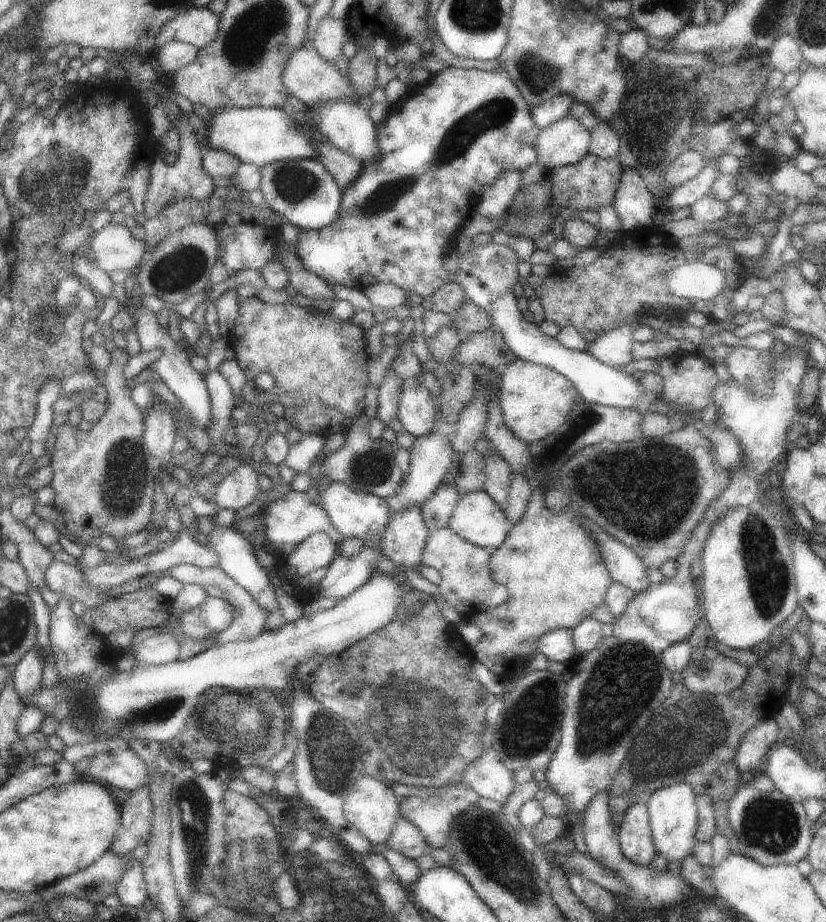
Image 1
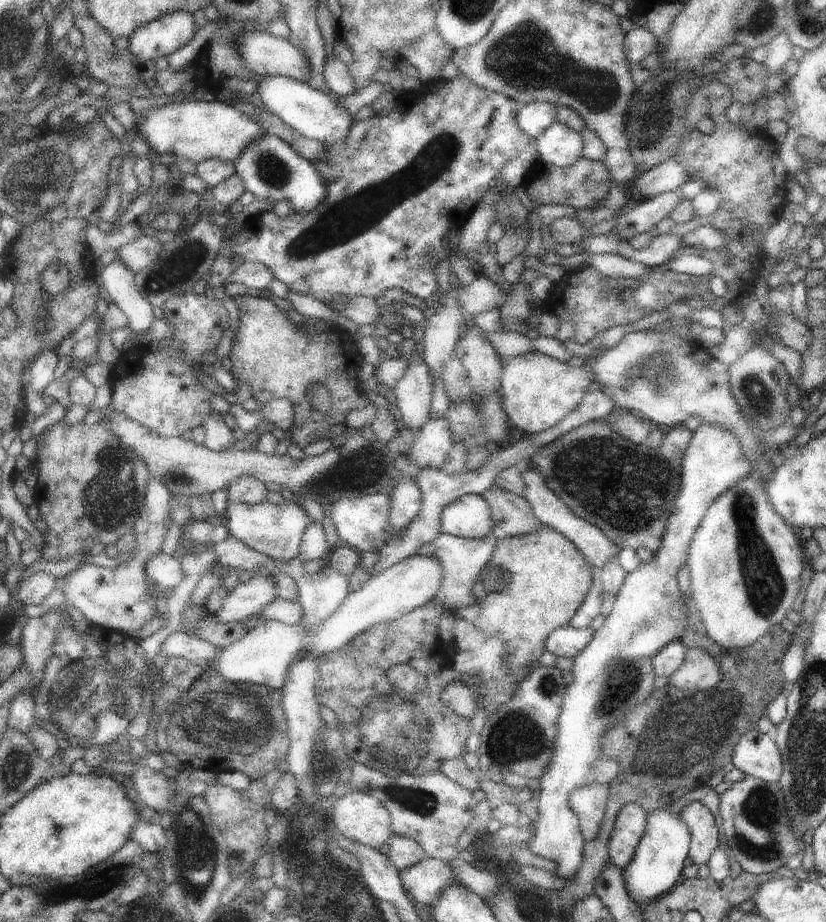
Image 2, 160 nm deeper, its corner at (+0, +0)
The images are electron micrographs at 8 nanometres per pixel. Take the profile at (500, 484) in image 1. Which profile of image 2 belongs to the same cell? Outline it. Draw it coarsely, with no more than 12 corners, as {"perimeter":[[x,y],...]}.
{"perimeter":[[492,486],[498,539],[524,536],[543,525],[522,494]]}

